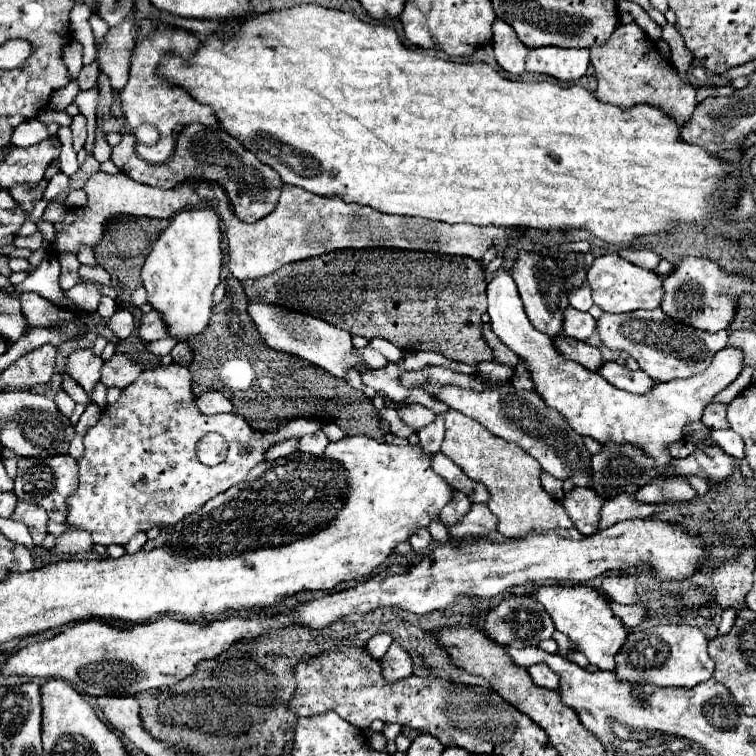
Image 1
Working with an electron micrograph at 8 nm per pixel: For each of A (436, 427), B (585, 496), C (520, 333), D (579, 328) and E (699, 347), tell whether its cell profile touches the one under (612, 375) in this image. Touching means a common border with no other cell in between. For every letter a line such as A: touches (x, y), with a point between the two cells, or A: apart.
A: apart
B: apart
C: touches (623, 389)
D: apart
E: touches (648, 375)

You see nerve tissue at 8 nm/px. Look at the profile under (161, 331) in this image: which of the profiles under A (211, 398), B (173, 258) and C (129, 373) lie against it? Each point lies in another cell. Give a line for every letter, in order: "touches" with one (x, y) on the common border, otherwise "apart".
A: apart
B: touches (162, 320)
C: apart

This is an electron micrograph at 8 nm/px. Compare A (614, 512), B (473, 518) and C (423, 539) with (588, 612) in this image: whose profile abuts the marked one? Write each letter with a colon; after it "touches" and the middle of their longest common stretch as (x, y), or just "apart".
A: apart
B: apart
C: apart

